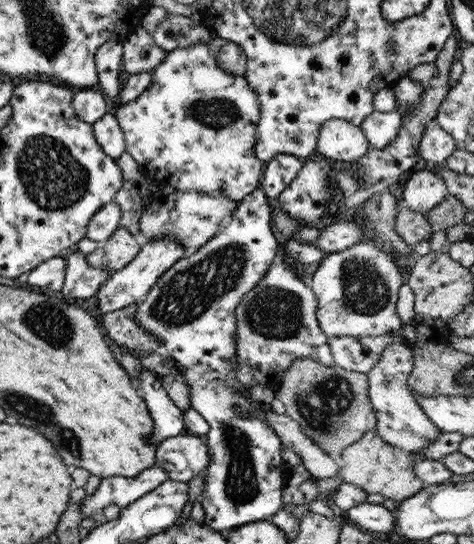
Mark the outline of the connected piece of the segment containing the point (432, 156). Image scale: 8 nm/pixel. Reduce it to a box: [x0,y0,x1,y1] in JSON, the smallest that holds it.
[418,126,456,164]

